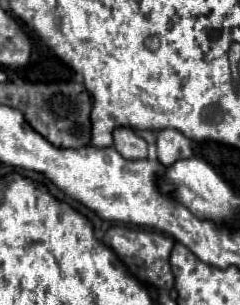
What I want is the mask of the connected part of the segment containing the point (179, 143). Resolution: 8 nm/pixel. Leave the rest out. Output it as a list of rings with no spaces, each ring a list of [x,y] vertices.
[[[163,129],[157,133],[157,157],[165,167],[171,167],[177,159],[191,159],[191,141],[175,129]]]

